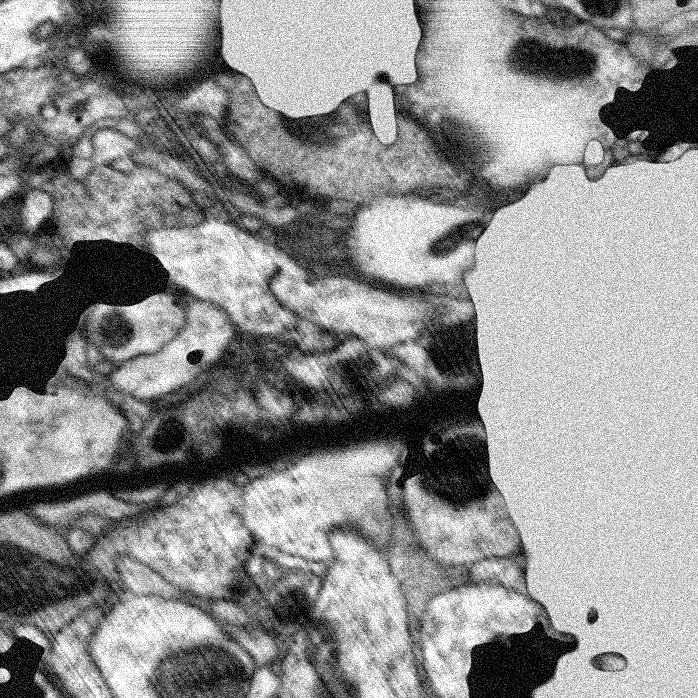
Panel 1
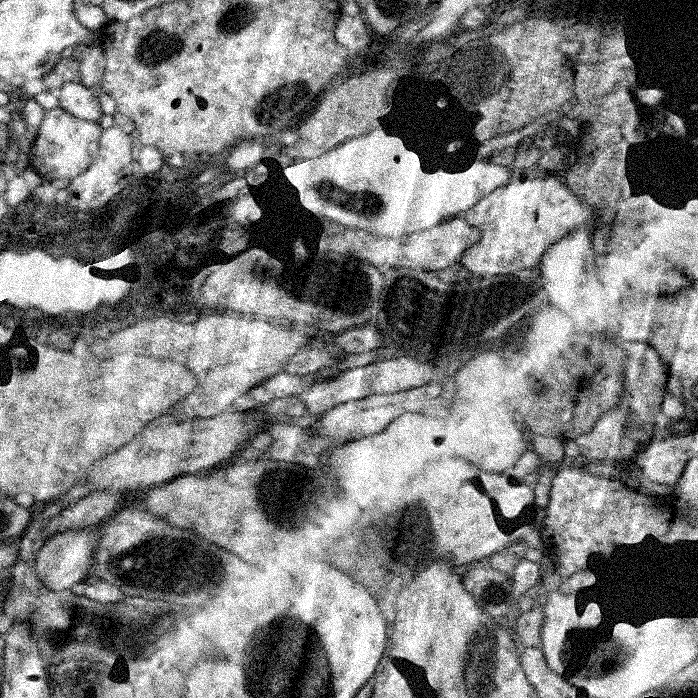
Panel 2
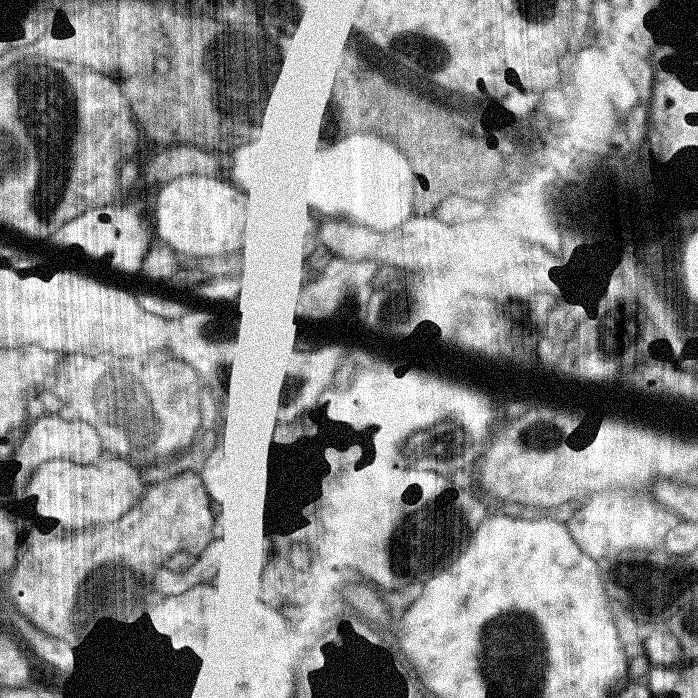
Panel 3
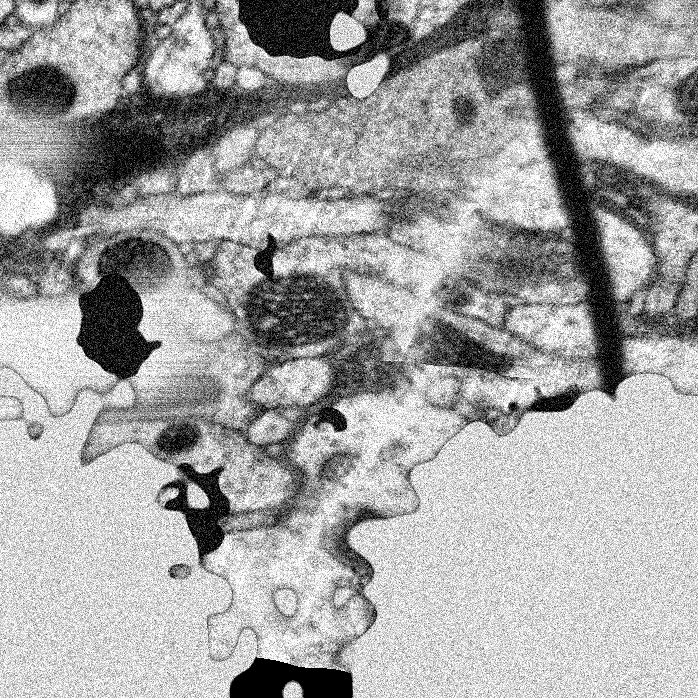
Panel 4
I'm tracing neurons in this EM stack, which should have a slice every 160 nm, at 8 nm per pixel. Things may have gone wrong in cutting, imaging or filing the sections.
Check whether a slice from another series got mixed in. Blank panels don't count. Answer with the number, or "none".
none

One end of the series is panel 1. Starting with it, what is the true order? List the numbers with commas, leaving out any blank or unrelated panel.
1, 2, 3, 4

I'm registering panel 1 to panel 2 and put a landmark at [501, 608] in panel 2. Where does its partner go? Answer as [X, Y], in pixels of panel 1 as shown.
[299, 623]

